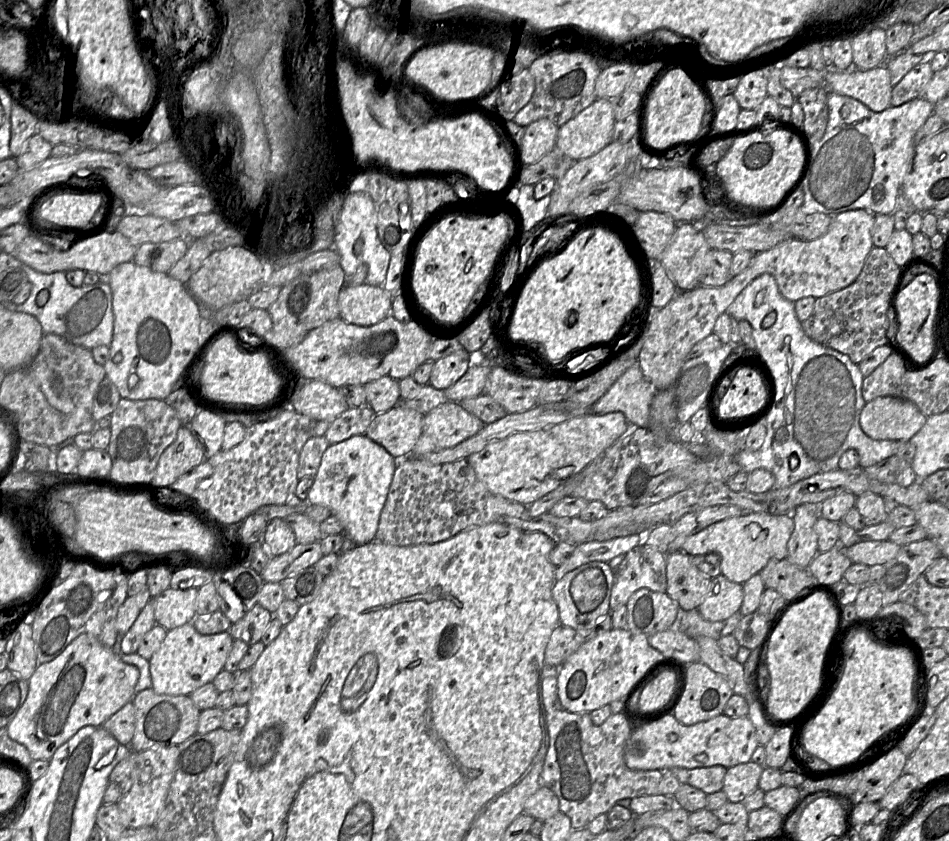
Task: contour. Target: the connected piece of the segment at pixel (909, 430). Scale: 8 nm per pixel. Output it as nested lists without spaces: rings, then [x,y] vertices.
[[[884,396],[865,404],[860,426],[874,440],[908,442],[926,423],[927,417],[911,401]]]

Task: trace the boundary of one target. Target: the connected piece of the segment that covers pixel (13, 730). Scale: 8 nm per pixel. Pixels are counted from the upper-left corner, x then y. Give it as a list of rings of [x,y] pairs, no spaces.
[[[81,634],[55,659],[38,664],[28,680],[25,702],[6,727],[8,735],[24,745],[33,760],[49,761],[56,750],[82,727],[102,726],[107,719],[132,701],[138,679],[139,670],[135,666],[124,663],[113,649],[103,646],[92,634]]]

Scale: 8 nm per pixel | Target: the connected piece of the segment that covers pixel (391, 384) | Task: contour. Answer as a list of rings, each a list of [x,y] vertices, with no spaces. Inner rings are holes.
[[[389,376],[371,381],[364,385],[366,391],[366,405],[375,414],[386,412],[400,401],[399,381]]]

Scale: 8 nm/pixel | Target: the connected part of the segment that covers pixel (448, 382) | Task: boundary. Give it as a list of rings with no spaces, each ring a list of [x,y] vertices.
[[[465,349],[433,362],[429,385],[445,390],[455,384],[470,367],[470,353]]]

